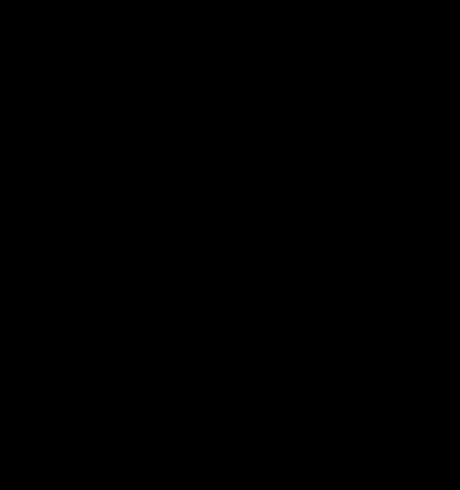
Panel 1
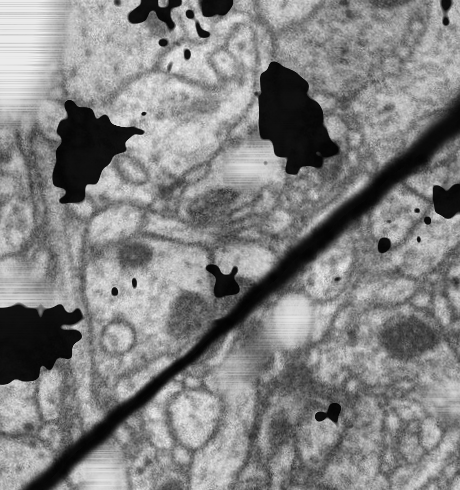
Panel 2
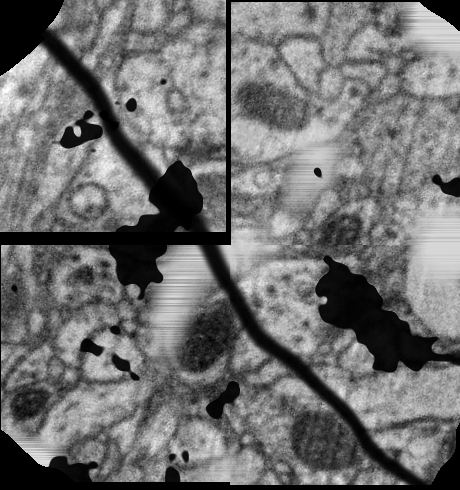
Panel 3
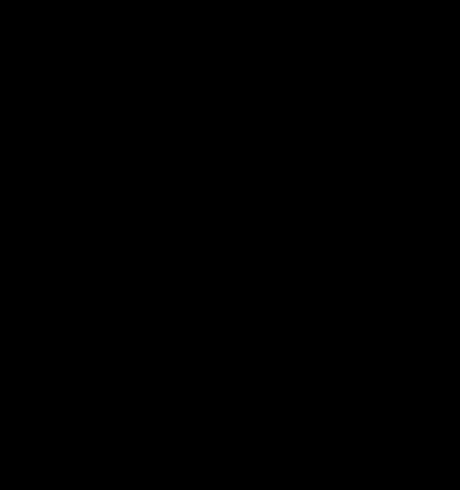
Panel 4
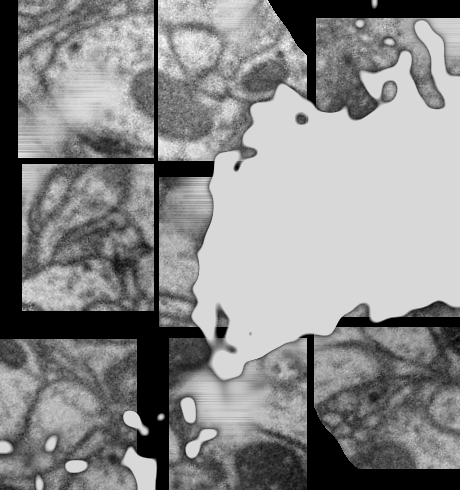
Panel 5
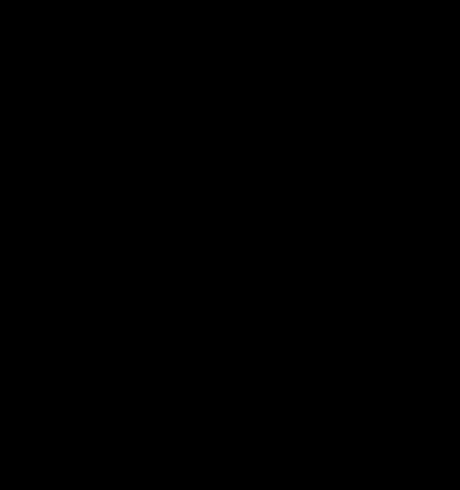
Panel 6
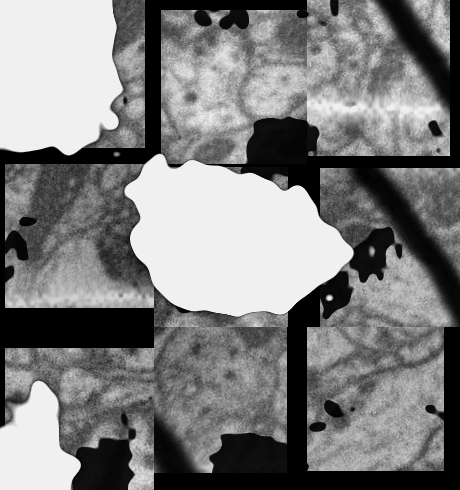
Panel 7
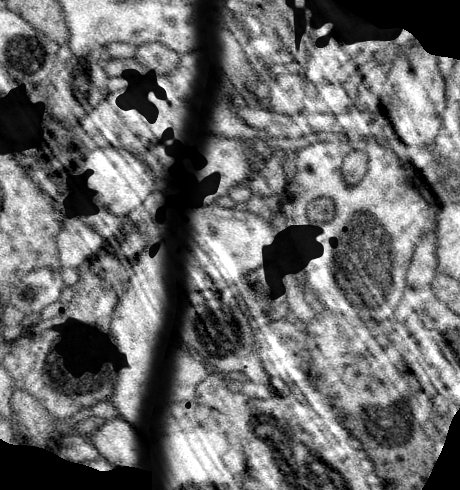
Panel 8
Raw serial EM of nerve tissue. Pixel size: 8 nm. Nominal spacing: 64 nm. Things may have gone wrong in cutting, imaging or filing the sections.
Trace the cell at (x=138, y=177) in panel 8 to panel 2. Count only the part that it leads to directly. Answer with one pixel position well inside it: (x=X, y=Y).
(x=196, y=416)

